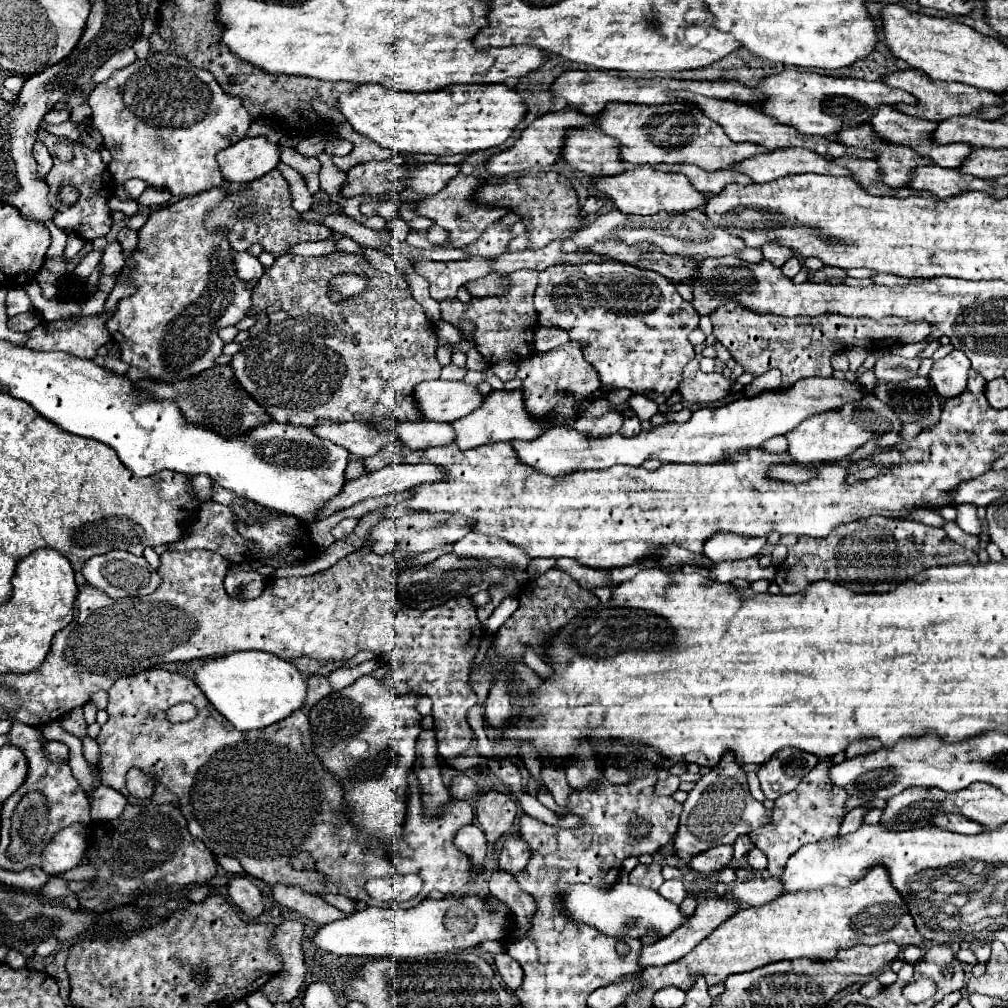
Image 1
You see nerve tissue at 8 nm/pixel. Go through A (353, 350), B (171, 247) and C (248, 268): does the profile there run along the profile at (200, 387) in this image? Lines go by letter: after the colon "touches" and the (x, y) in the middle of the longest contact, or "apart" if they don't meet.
A: touches (249, 393)
B: touches (180, 380)
C: apart

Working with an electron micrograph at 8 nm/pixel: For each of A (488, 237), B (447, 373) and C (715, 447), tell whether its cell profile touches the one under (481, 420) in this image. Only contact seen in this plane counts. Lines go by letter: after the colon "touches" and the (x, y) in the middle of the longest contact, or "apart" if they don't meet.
A: apart
B: apart
C: touches (529, 440)

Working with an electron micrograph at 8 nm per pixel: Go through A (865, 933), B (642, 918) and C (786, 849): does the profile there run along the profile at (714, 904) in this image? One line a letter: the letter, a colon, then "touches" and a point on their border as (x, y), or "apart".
A: touches (693, 947)
B: touches (676, 928)
C: apart

